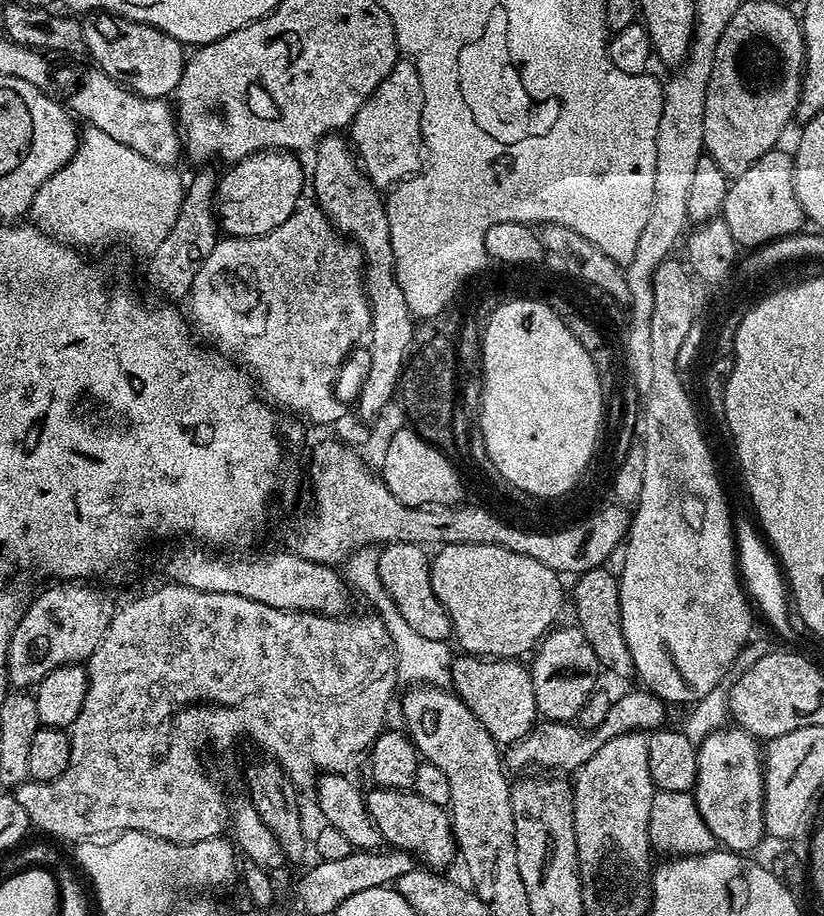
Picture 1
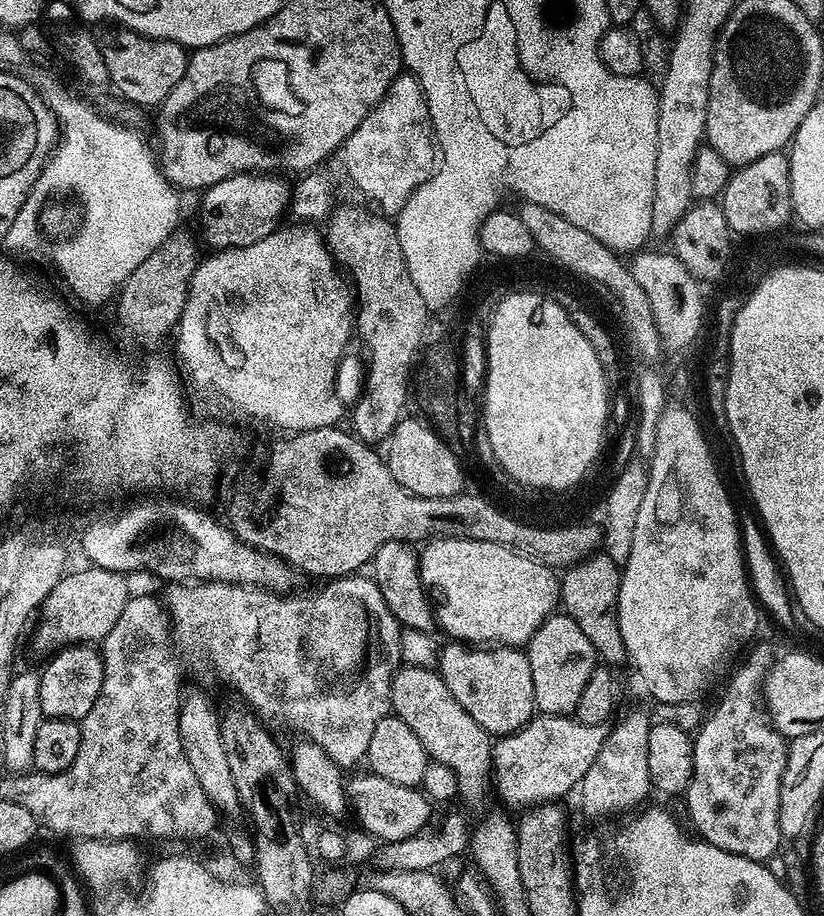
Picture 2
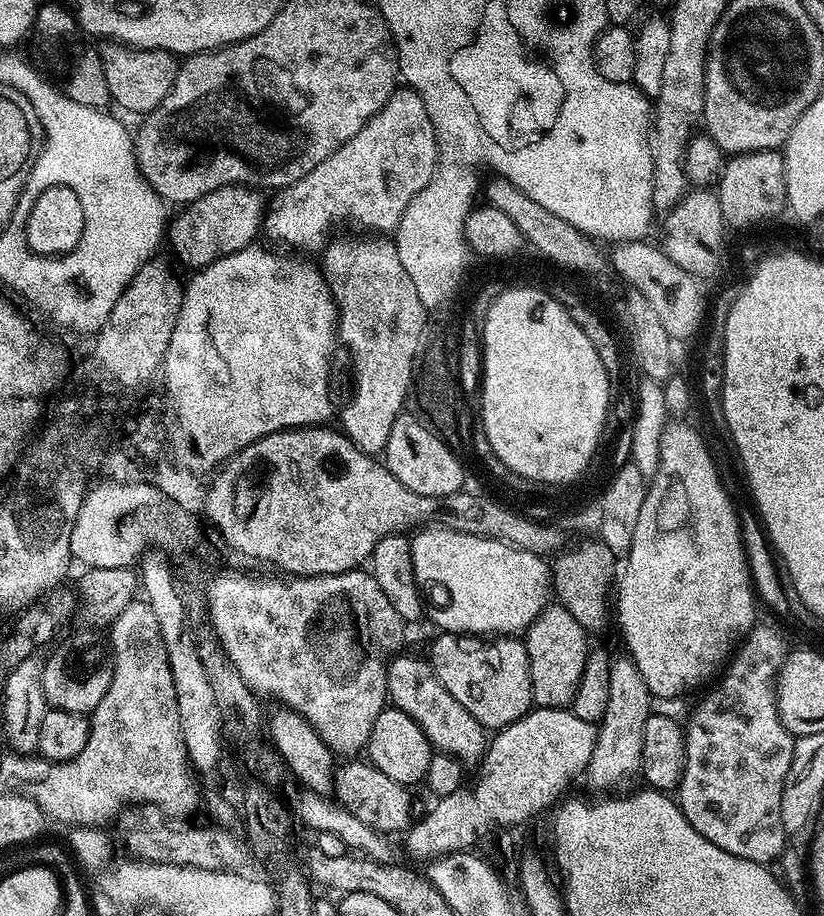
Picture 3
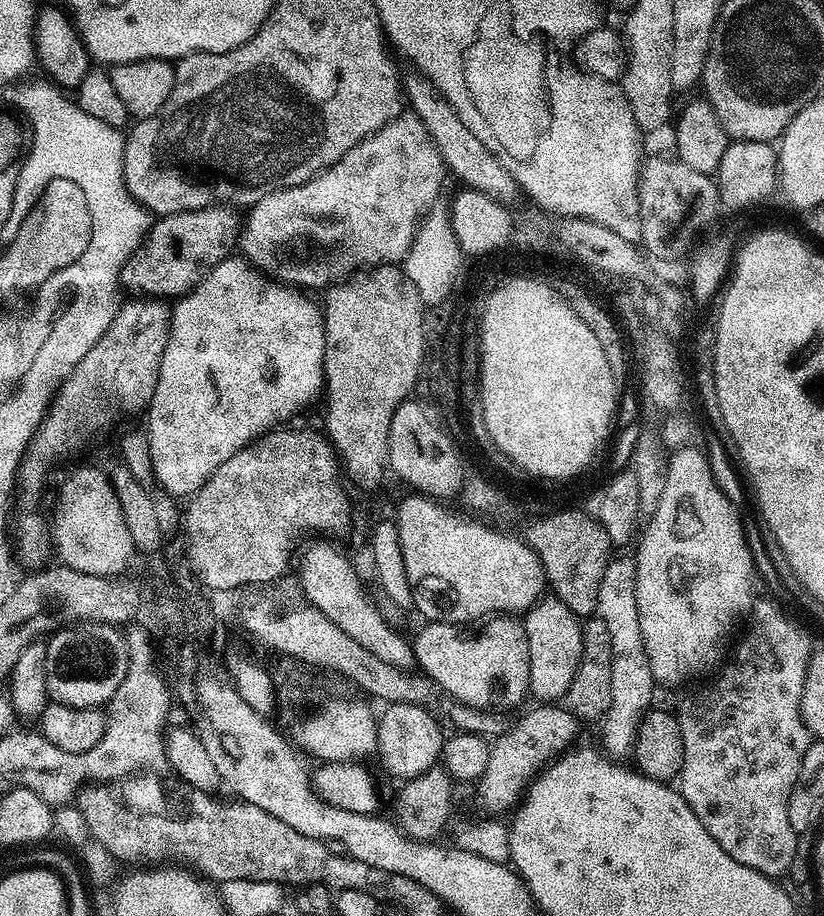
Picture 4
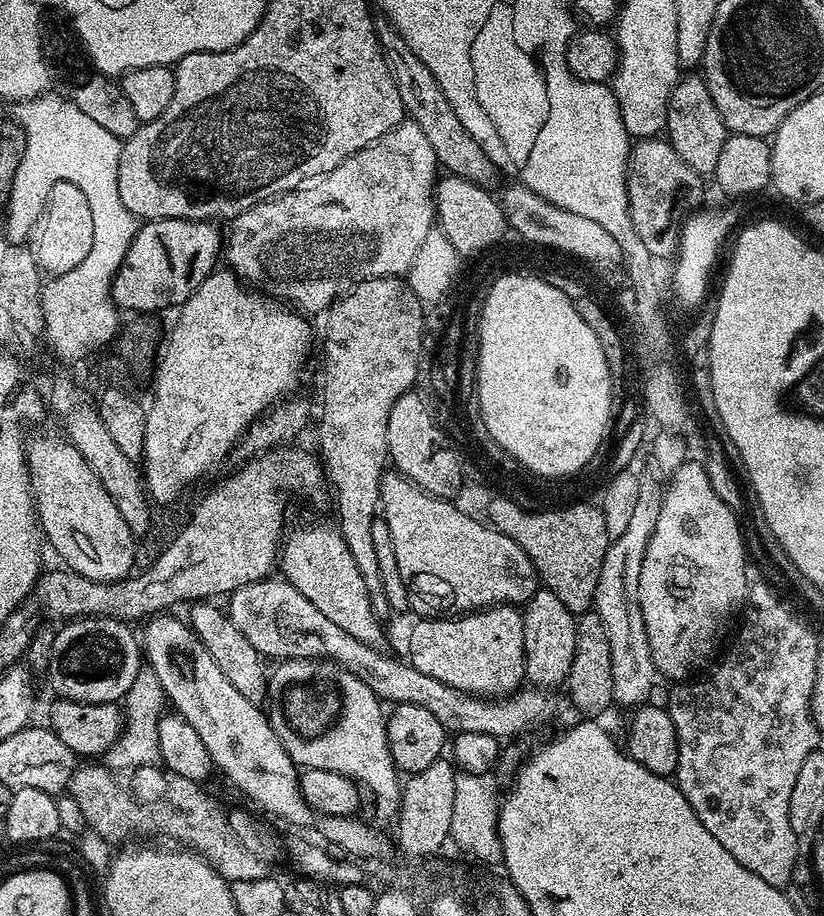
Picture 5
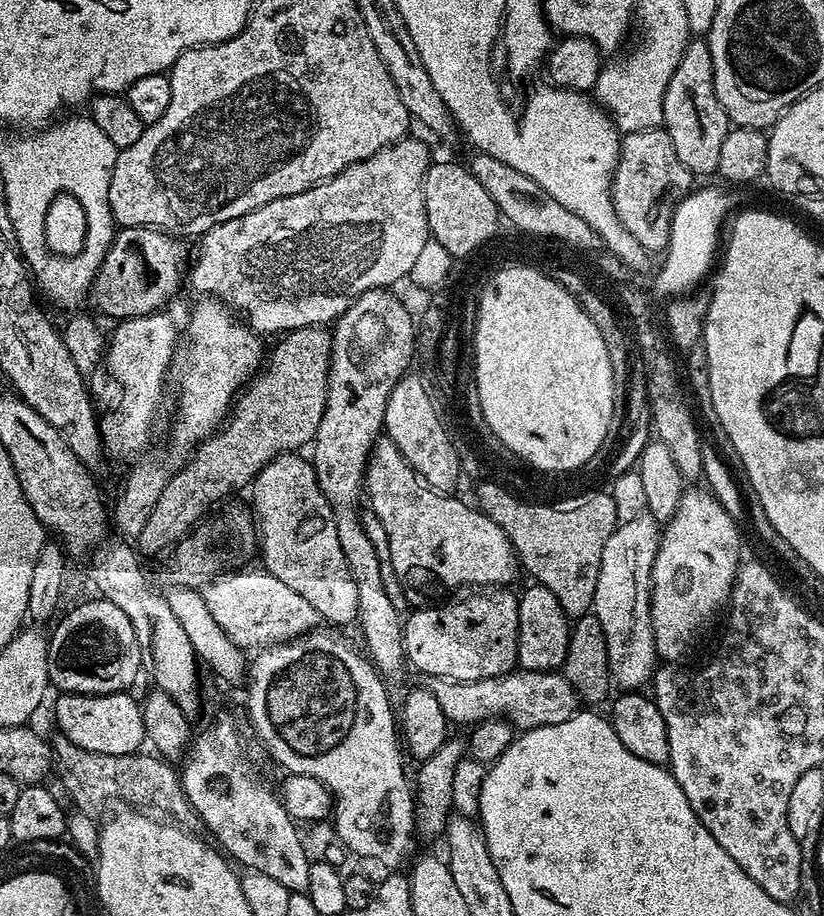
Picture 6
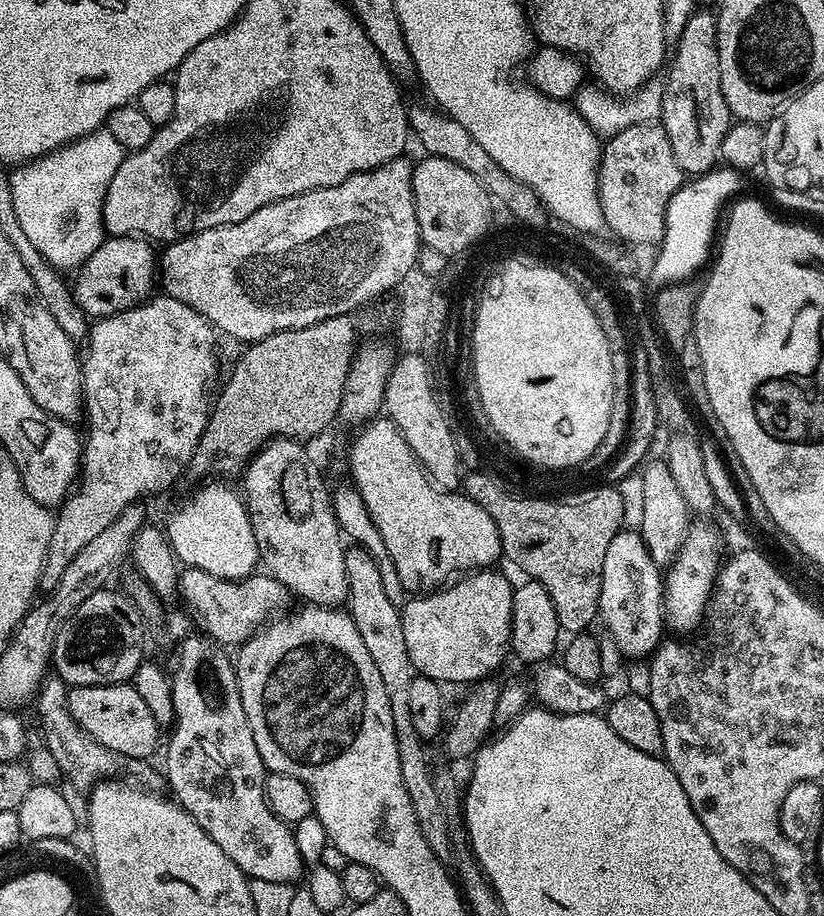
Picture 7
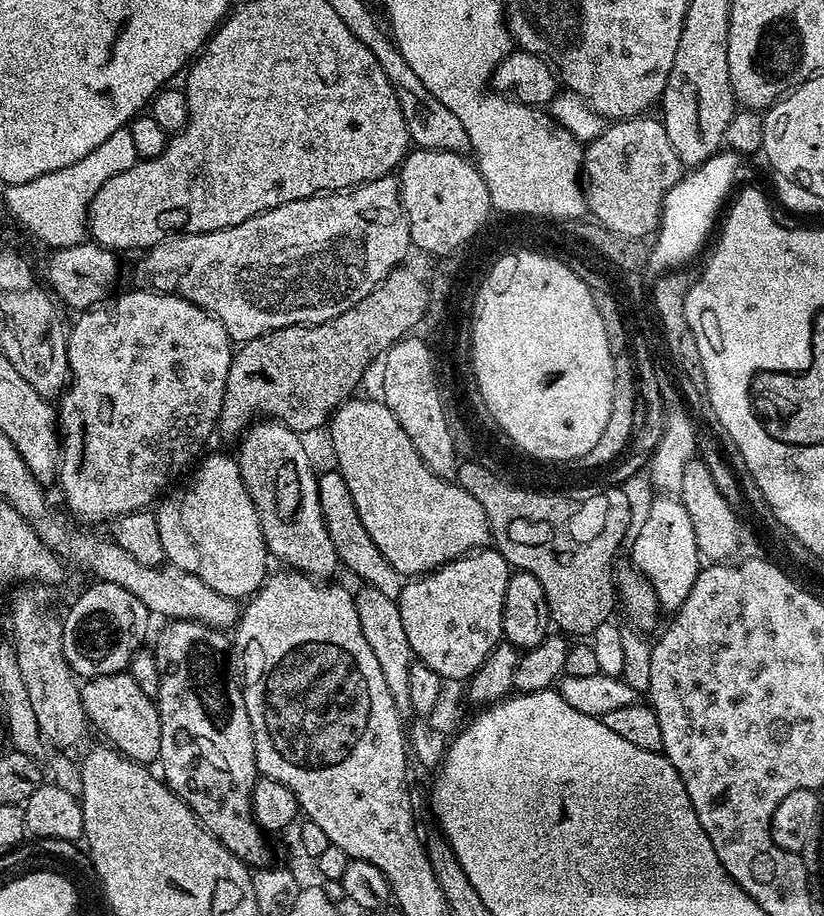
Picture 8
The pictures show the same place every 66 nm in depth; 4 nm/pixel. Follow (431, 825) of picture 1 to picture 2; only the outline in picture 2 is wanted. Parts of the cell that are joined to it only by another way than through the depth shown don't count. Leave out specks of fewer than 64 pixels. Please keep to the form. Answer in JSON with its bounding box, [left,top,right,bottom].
[346,770,433,842]

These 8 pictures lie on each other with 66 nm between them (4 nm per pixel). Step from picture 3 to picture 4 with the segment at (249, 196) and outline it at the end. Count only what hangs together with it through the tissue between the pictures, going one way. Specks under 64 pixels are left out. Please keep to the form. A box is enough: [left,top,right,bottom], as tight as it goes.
[123,204,242,298]

